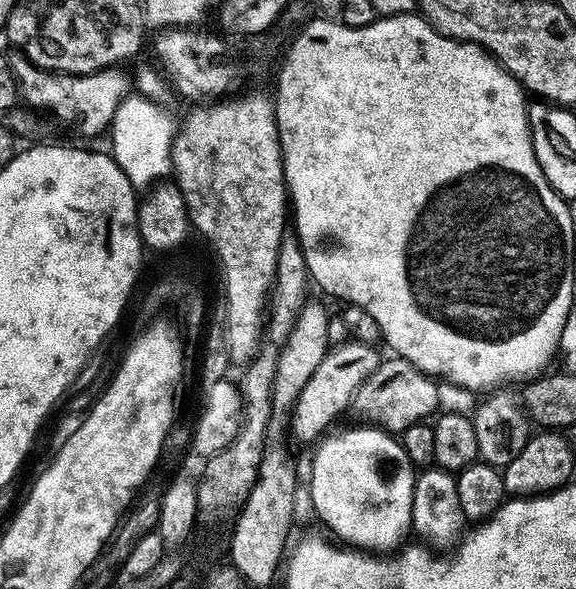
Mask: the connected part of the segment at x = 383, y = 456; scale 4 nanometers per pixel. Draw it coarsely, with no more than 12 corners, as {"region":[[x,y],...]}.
{"region":[[378,425],[332,430],[313,509],[355,549],[412,530],[417,471]]}

